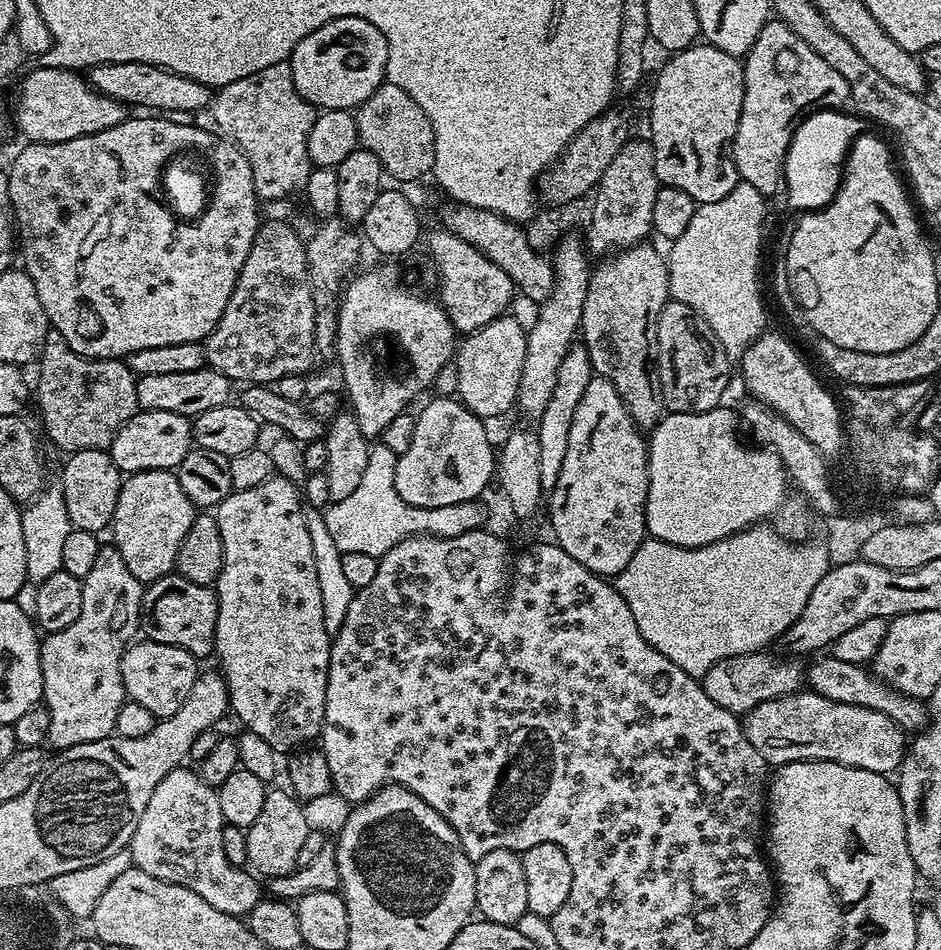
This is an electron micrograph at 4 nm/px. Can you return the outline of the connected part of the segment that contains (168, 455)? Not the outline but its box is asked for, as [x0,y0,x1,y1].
[110,410,193,474]

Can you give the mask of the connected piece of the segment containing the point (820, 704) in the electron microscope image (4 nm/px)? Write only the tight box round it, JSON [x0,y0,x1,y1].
[743,690,908,776]

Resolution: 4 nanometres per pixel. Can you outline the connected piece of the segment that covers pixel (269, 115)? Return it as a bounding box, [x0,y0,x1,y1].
[194,60,318,201]

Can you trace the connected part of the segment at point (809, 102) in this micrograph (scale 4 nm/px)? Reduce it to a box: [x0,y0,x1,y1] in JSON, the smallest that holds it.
[732,18,849,198]

